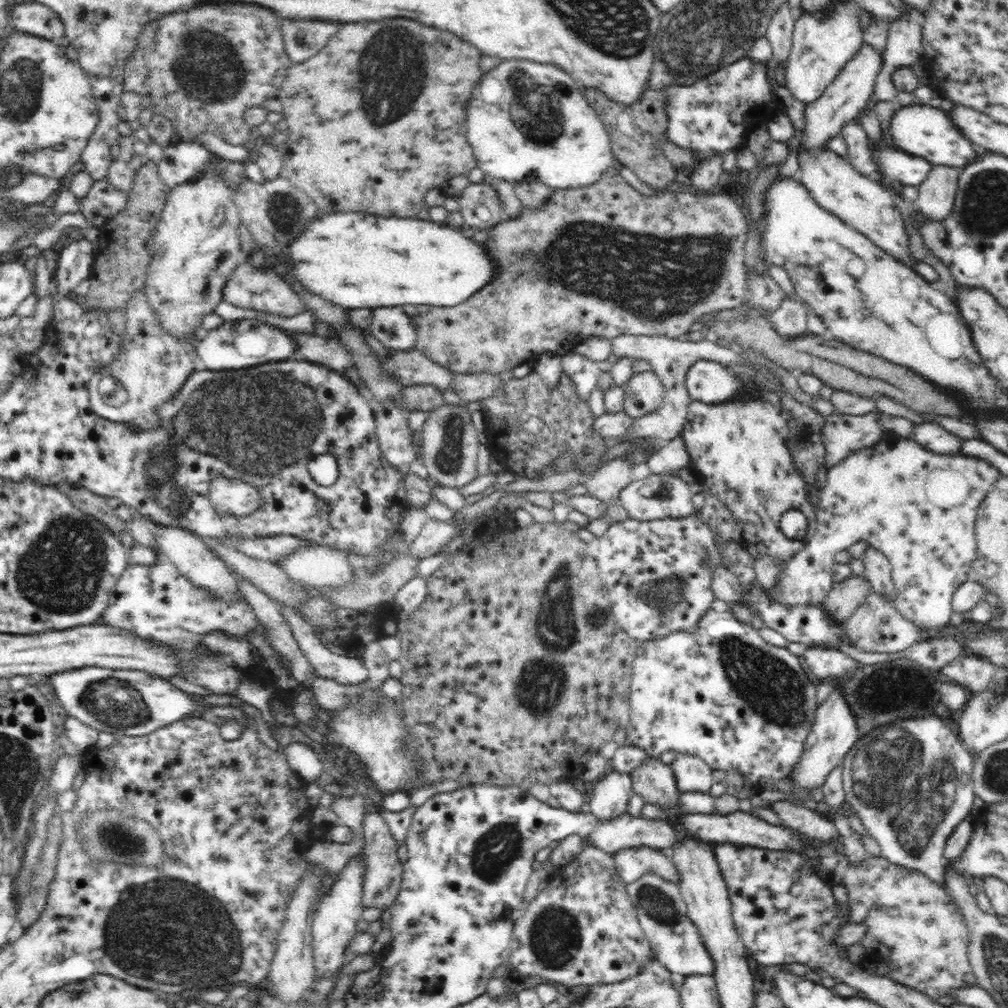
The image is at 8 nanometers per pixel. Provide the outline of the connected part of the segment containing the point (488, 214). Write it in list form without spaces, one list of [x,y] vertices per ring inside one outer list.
[[[470,182],[458,199],[464,225],[471,231],[485,232],[509,218],[496,189],[488,182]]]

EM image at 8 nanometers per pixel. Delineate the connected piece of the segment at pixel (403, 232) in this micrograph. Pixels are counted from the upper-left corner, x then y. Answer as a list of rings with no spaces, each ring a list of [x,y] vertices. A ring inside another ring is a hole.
[[[358,212],[326,214],[312,222],[312,226],[296,238],[284,256],[294,264],[296,280],[300,280],[312,294],[318,294],[330,304],[345,309],[380,308],[402,304],[430,304],[430,306],[456,306],[466,302],[472,294],[490,284],[496,276],[496,264],[470,235],[460,228],[442,226],[428,220],[402,220],[368,216]]]

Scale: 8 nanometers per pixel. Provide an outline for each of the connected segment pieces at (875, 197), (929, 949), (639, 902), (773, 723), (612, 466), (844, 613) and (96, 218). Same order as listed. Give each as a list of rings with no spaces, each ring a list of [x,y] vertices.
[[[827,148],[814,150],[810,154],[798,151],[797,159],[799,164],[797,179],[808,189],[810,196],[822,208],[829,210],[848,226],[867,236],[884,252],[892,255],[908,268],[912,268],[912,262],[914,262],[915,258],[910,253],[910,248],[908,247],[908,234],[906,234],[906,228],[904,227],[904,219],[902,219],[902,214],[894,205],[891,192],[882,183],[876,181],[873,176],[862,176],[855,168],[852,168],[850,161],[845,157],[841,157]]]
[[[839,853],[824,856],[824,858],[820,856],[810,858],[808,864],[816,870],[817,877],[831,884],[832,888],[836,885],[844,885],[848,889],[847,920],[850,923],[865,924],[867,929],[860,944],[868,949],[870,959],[884,959],[892,963],[887,973],[888,978],[923,992],[933,999],[948,996],[956,988],[977,985],[976,976],[973,975],[968,959],[969,932],[961,909],[958,908],[954,899],[937,883],[928,879],[928,876],[915,869],[898,866],[886,858],[876,858],[871,855],[858,865],[850,863],[846,856]]]
[[[649,873],[627,884],[627,892],[632,905],[636,907],[640,926],[649,940],[654,957],[664,965],[664,968],[685,977],[692,974],[713,976],[714,964],[711,955],[704,947],[696,925],[688,918],[686,902],[676,884]]]
[[[709,609],[692,632],[672,632],[672,634],[660,636],[656,640],[640,642],[632,666],[629,685],[629,710],[632,711],[632,716],[629,718],[628,728],[625,728],[625,735],[632,739],[634,746],[643,749],[650,757],[659,757],[660,754],[669,750],[696,755],[704,760],[710,768],[713,768],[718,775],[727,770],[736,770],[751,782],[759,783],[765,790],[774,790],[773,784],[782,778],[788,778],[799,763],[818,707],[817,682],[808,673],[802,657],[790,653],[786,647],[766,643],[758,635],[758,629],[754,629],[748,623],[738,621],[730,611],[716,612],[716,610]]]
[[[626,456],[617,457],[605,463],[581,479],[587,495],[606,503],[612,503],[620,496],[620,490],[632,483],[632,465]]]
[[[852,574],[843,581],[833,584],[822,605],[832,622],[843,624],[860,608],[860,605],[864,604],[871,592],[871,585],[864,575]]]
[[[107,179],[94,180],[89,192],[80,200],[80,210],[88,223],[97,227],[122,212],[127,205],[128,192],[113,187]]]

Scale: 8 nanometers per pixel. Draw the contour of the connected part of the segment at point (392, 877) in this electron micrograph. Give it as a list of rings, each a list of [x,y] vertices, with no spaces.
[[[380,812],[365,813],[363,821],[364,838],[364,887],[362,893],[362,904],[365,908],[388,908],[398,896],[403,876],[403,864],[398,861],[398,843],[394,840],[387,824],[384,822]]]

